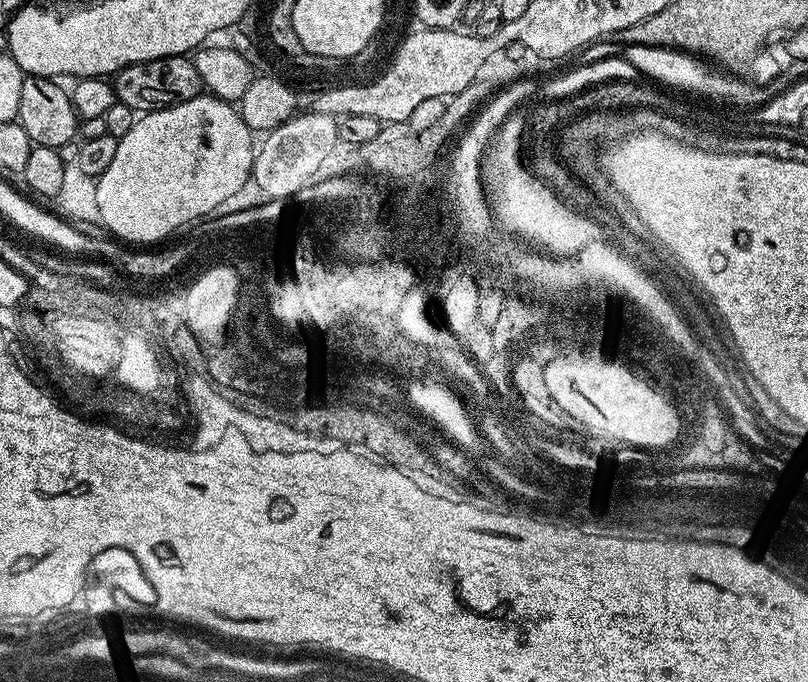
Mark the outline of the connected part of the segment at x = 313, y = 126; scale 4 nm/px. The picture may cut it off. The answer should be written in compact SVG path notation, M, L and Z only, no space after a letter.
M317 111L299 113L273 128L257 147L252 164L252 179L264 190L267 199L291 199L296 191L312 182L320 168L329 160L340 144L339 119Z

